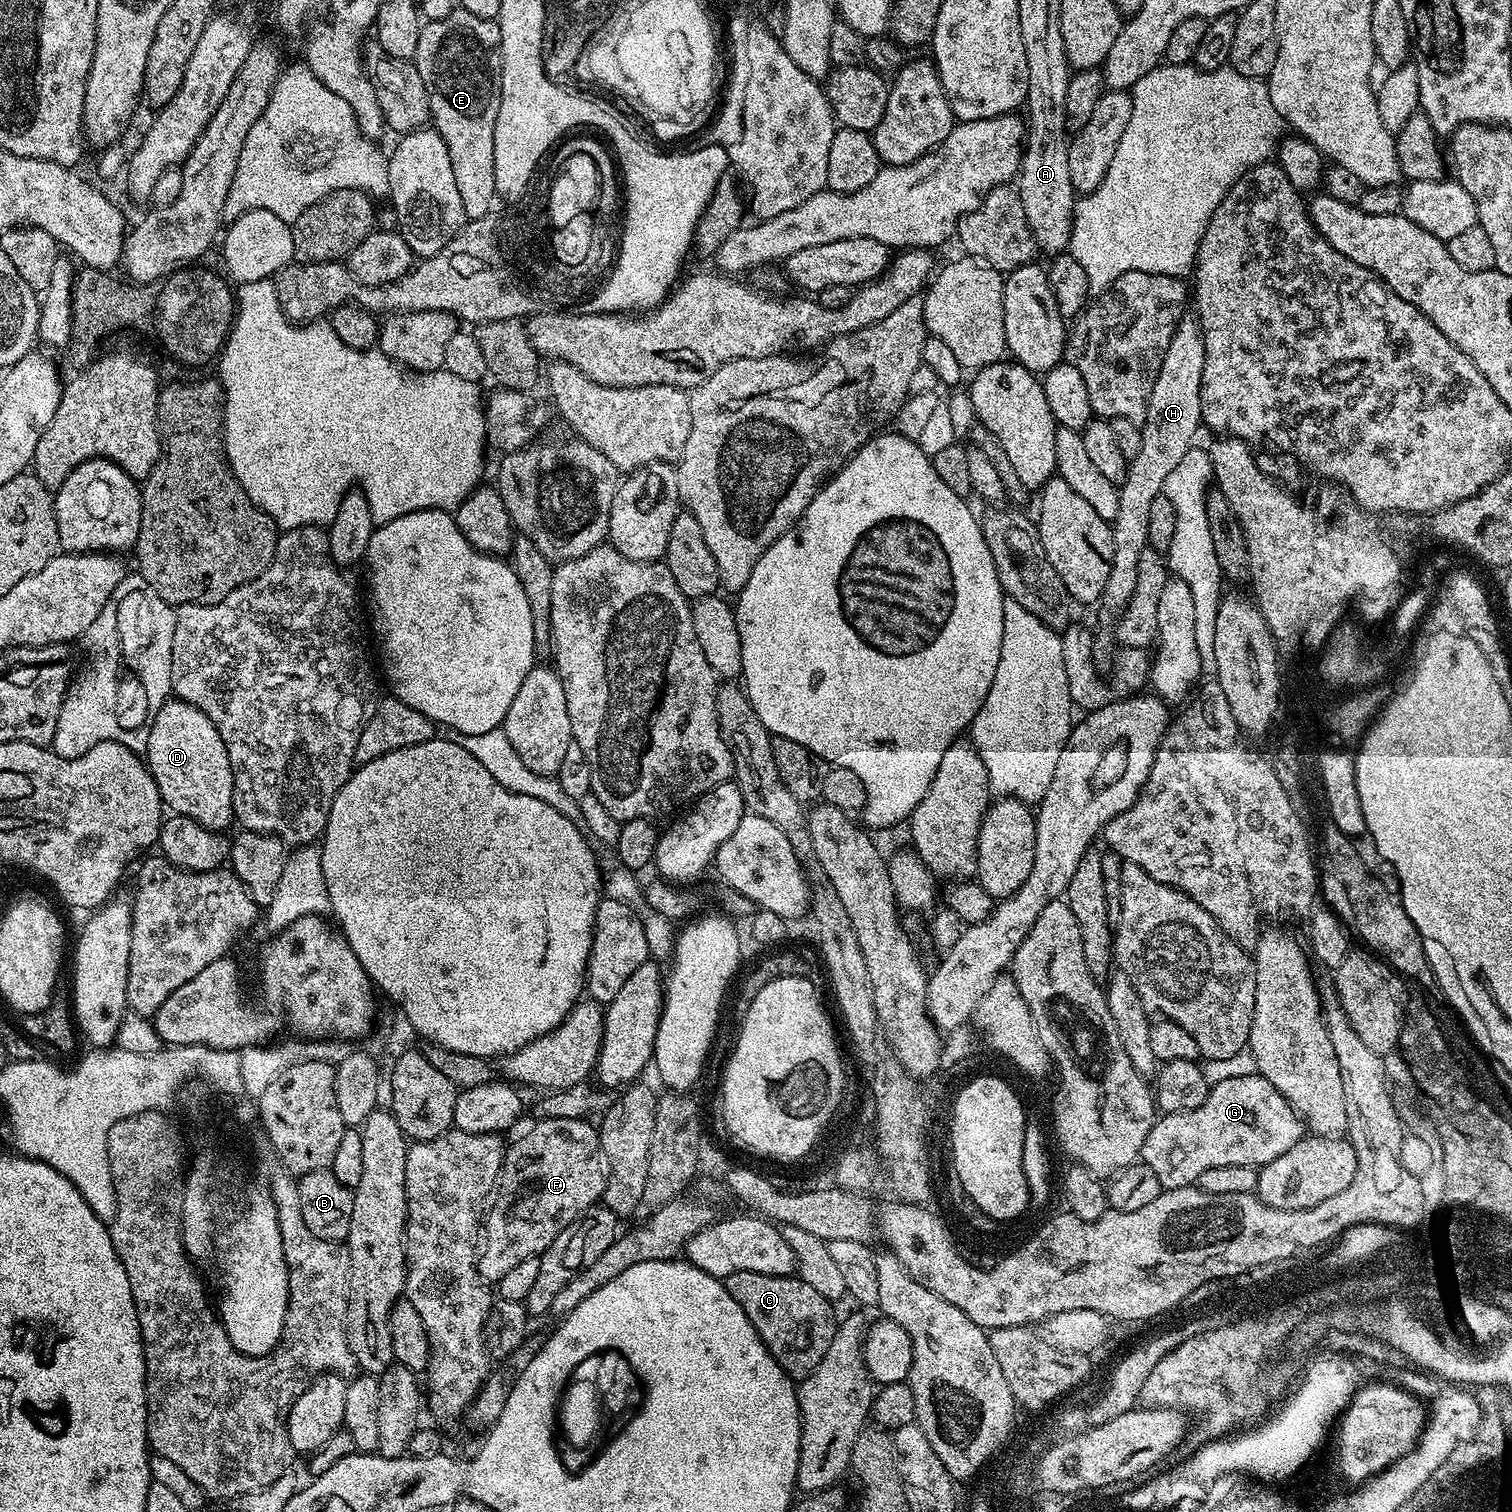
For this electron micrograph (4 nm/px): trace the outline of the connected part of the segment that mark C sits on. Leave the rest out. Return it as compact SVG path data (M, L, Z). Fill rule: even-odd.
M738 1270L723 1277L722 1283L730 1298L742 1306L746 1318L750 1318L754 1330L786 1375L803 1378L811 1374L818 1362L822 1362L822 1354L826 1354L830 1342L834 1342L838 1327L838 1316L832 1313L833 1301L818 1294L796 1274L775 1276Z

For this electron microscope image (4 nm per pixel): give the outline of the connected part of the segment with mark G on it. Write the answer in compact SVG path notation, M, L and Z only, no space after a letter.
M1253 1074L1246 1078L1229 1078L1226 1082L1211 1085L1208 1097L1196 1109L1185 1112L1170 1112L1161 1115L1153 1124L1150 1134L1146 1134L1146 1142L1140 1151L1140 1160L1154 1174L1158 1174L1161 1189L1186 1188L1199 1181L1202 1170L1210 1170L1214 1166L1250 1166L1256 1168L1274 1162L1278 1154L1286 1154L1294 1142L1304 1139L1306 1125L1297 1116L1296 1111L1274 1090L1266 1077Z

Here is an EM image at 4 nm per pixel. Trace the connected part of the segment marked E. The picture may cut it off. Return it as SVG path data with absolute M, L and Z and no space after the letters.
M457 7L446 18L429 20L420 29L418 50L414 57L418 74L422 74L422 82L426 82L426 94L430 102L430 120L438 134L442 134L442 142L446 142L446 150L450 150L450 167L454 170L454 183L458 186L458 194L462 197L462 210L468 220L483 220L493 215L492 203L497 203L496 183L494 182L494 126L498 122L498 106L500 105L500 26L496 20L478 18L478 14L470 14L464 8Z

